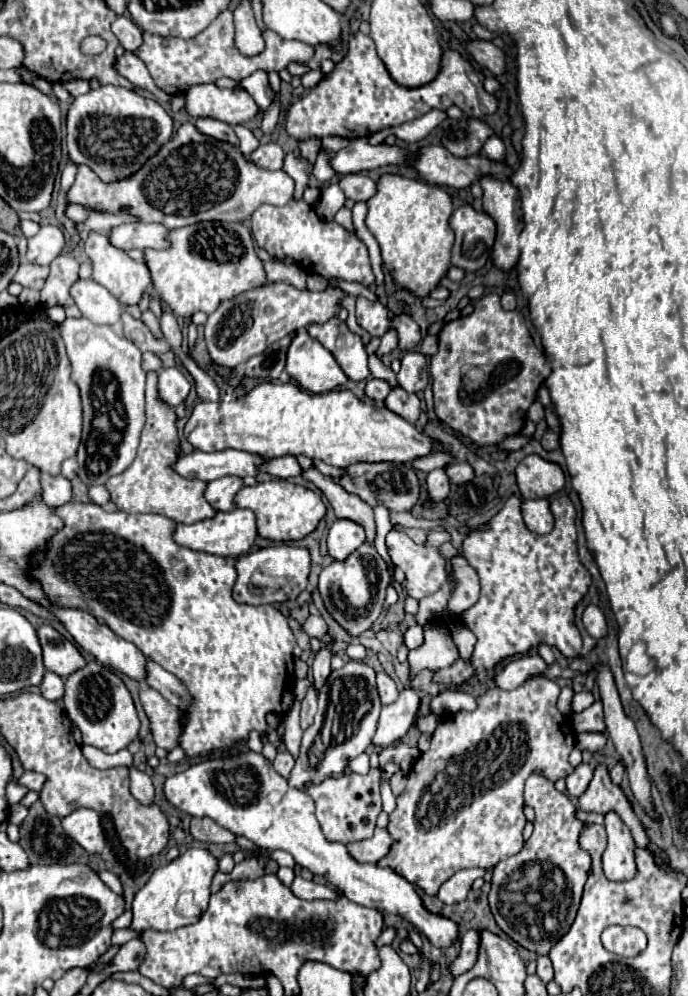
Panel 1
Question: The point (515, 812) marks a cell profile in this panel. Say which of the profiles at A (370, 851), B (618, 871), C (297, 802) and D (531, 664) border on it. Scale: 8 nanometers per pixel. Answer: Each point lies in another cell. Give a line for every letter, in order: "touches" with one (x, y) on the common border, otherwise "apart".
A: touches (390, 847)
B: apart
C: touches (396, 873)
D: touches (521, 684)

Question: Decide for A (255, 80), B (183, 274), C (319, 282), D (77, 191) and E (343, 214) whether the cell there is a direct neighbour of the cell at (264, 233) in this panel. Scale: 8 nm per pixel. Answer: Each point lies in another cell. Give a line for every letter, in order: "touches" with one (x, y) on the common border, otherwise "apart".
A: apart
B: touches (252, 236)
C: touches (320, 275)
D: touches (269, 204)
E: touches (343, 227)

